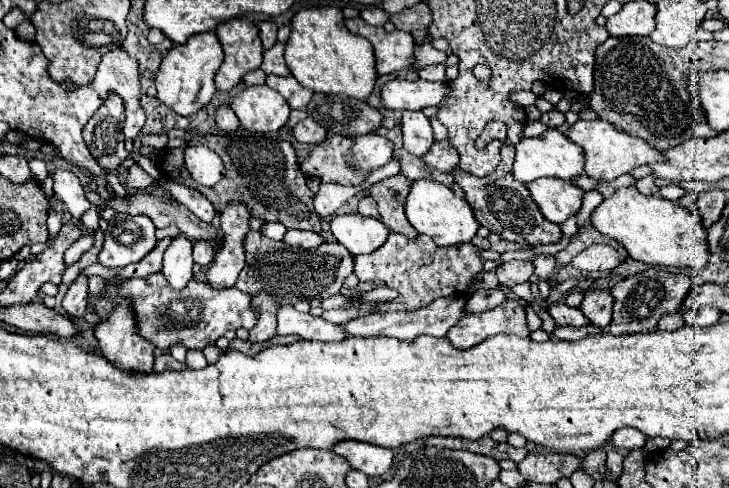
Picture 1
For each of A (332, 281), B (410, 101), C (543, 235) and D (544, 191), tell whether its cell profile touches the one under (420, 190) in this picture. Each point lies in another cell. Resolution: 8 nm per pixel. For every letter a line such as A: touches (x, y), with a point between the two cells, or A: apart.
A: apart
B: apart
C: touches (473, 211)
D: apart

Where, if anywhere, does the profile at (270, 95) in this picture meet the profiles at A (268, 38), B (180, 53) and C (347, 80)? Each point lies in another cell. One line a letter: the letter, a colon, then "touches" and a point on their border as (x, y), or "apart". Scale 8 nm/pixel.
A: apart
B: apart
C: apart

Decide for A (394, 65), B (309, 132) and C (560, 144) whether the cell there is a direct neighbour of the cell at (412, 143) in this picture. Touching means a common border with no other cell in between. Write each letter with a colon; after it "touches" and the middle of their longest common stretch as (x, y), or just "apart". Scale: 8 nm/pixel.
A: apart
B: apart
C: apart

